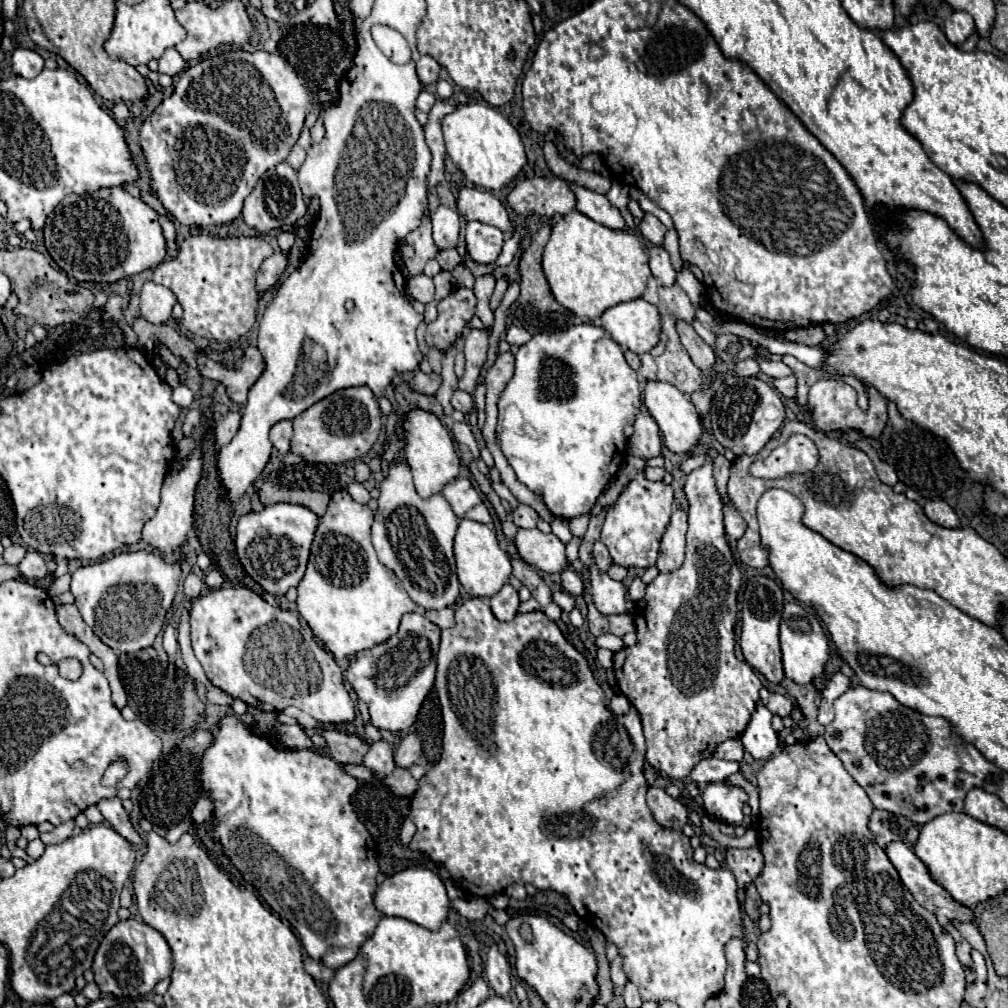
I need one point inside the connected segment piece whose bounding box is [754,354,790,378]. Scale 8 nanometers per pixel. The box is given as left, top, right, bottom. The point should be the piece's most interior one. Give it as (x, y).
(775, 369)

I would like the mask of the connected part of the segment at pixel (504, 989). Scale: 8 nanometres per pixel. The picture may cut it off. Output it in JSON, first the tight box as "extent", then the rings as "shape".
{"extent":[486,944,512,996],"shape":[[[496,944],[490,946],[488,950],[488,958],[486,958],[486,980],[490,984],[490,988],[498,994],[498,996],[508,996],[512,990],[512,982],[510,982],[510,962],[508,958],[498,950]]]}

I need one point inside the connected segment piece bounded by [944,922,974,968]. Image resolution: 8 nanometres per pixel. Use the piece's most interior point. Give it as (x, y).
(963, 947)

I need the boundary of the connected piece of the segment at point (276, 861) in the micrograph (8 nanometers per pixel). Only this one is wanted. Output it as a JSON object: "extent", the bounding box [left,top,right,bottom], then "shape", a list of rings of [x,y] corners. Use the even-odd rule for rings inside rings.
{"extent":[202,716,382,970],"shape":[[[226,716],[220,722],[220,732],[214,734],[214,744],[204,752],[202,756],[202,784],[204,790],[210,794],[210,798],[214,800],[214,818],[216,818],[216,828],[212,830],[212,836],[218,838],[224,846],[226,856],[232,860],[232,864],[242,872],[244,880],[248,880],[258,892],[260,896],[268,902],[268,906],[280,916],[286,918],[292,928],[296,928],[298,938],[302,942],[302,946],[306,948],[306,954],[312,960],[320,960],[324,964],[328,964],[328,968],[336,970],[342,968],[344,964],[352,962],[360,950],[360,946],[364,944],[364,940],[368,940],[368,936],[372,936],[372,932],[376,930],[376,924],[380,922],[382,914],[380,910],[374,906],[374,890],[376,890],[376,876],[379,873],[377,846],[370,832],[366,830],[366,826],[358,820],[358,816],[352,810],[350,804],[350,796],[356,792],[358,782],[356,778],[348,776],[340,764],[328,756],[322,756],[314,750],[286,750],[286,748],[276,748],[272,742],[268,742],[262,736],[256,736],[248,726],[244,726],[236,716]]]}

